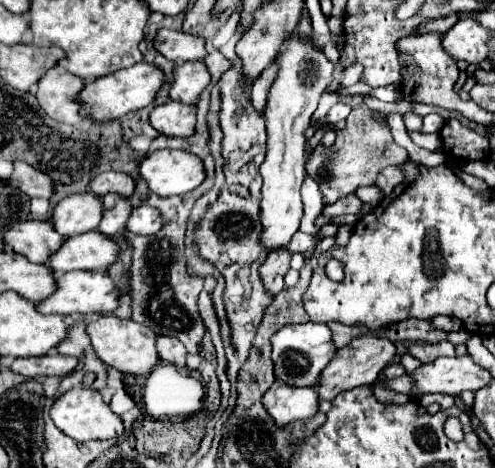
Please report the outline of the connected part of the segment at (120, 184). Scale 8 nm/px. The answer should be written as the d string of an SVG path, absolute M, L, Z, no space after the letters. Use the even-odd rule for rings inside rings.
M105 171L101 175L97 175L91 183L91 189L97 195L105 195L105 193L121 193L125 197L129 197L135 189L135 179L127 173L119 173L119 171Z

